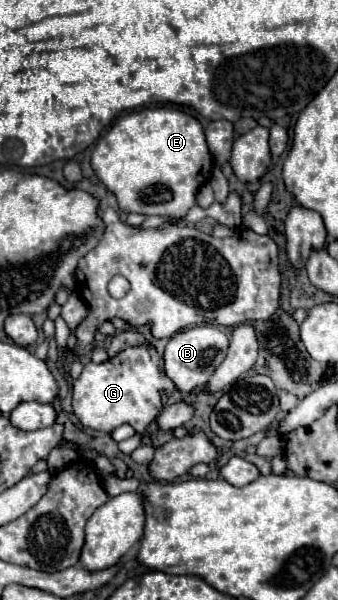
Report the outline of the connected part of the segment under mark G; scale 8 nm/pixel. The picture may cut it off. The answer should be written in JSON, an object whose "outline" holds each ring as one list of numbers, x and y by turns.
{"outline":[[151,344,127,348,103,364,87,364,73,384,73,414,91,430,113,432,127,422,137,434,145,434,163,408,159,390,171,394,173,388,173,382,159,372,159,354]]}

